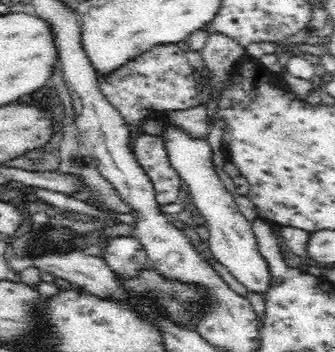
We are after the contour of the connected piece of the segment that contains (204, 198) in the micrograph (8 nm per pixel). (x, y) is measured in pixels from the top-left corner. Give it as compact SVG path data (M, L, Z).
M169 124L163 134L164 152L168 160L168 166L175 170L178 178L183 178L187 184L187 190L191 194L193 204L197 206L199 214L207 220L209 226L209 252L215 260L227 267L227 270L241 282L247 291L260 294L269 286L269 278L265 261L257 253L255 239L247 220L243 217L239 207L233 199L233 195L227 191L221 178L215 171L213 163L213 150L202 138L192 138L182 128Z

